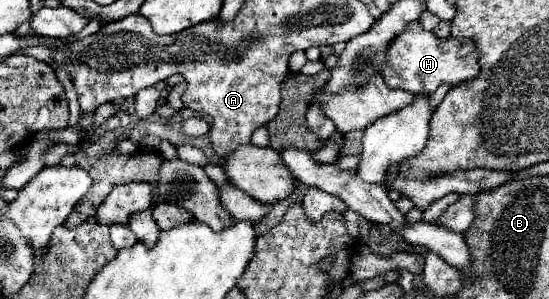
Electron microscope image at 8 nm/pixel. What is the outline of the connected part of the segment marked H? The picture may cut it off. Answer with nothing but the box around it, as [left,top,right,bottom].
[382,22,480,94]

